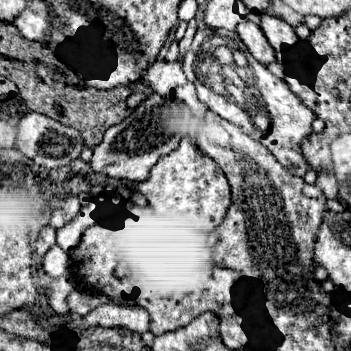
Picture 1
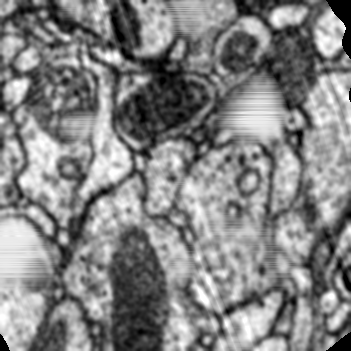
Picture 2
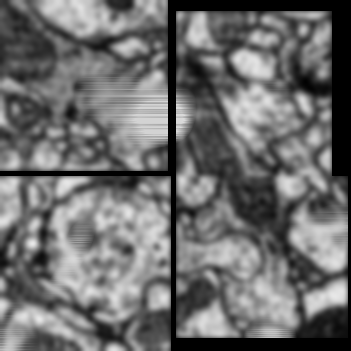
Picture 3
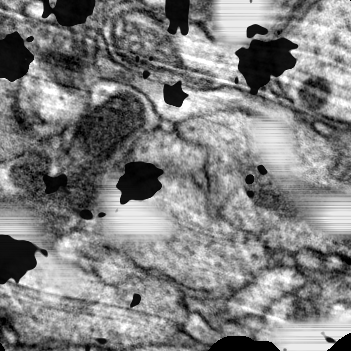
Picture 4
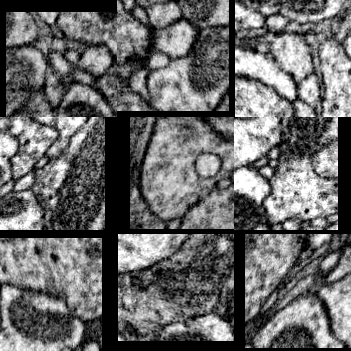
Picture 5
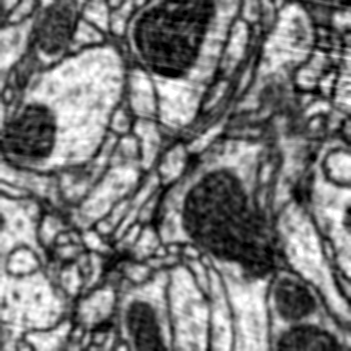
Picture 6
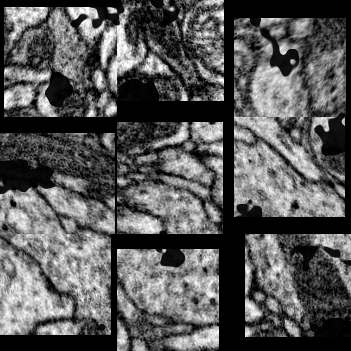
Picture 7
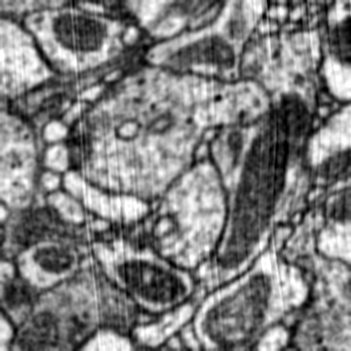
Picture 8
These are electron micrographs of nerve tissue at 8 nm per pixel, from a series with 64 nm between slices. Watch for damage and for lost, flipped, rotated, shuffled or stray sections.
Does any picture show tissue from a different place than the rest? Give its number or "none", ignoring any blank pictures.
6

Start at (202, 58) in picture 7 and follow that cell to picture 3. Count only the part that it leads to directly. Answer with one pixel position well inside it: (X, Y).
(258, 113)

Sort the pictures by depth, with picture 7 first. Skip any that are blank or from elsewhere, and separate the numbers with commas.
7, 4, 2, 1, 8, 5, 3

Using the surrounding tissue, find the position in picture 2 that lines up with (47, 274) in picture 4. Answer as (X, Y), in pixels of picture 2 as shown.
(319, 111)

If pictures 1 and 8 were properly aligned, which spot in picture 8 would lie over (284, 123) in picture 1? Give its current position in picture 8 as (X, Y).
(279, 275)

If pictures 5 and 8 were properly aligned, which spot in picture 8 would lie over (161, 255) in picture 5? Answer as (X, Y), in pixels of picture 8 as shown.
(77, 350)

